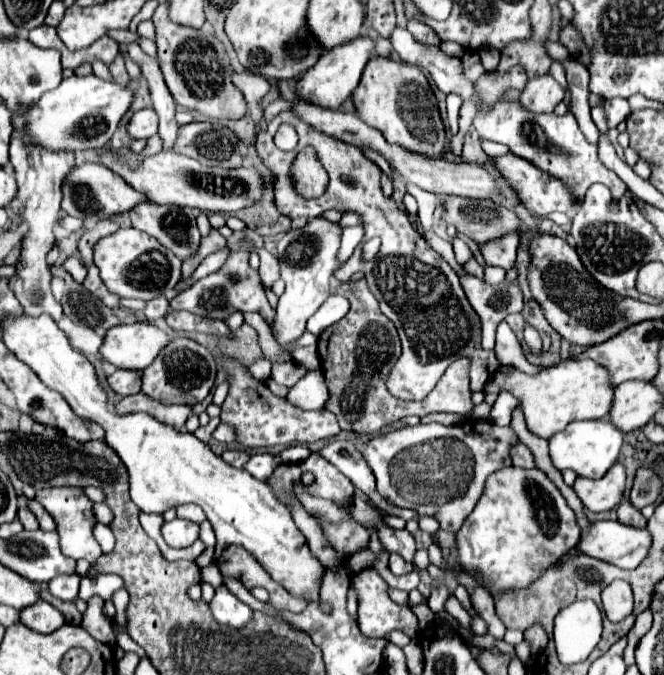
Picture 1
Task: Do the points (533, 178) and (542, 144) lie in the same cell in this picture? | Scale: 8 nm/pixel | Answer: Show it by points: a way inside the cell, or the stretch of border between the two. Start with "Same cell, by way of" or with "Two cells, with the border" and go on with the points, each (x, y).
Two cells, with the border (519, 156), (531, 162), (531, 165), (538, 166), (539, 169), (548, 173), (551, 177), (554, 177)

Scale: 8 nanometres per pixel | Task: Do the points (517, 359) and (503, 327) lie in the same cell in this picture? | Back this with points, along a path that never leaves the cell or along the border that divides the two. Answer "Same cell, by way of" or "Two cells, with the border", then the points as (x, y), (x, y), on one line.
Same cell, by way of (512, 343)

